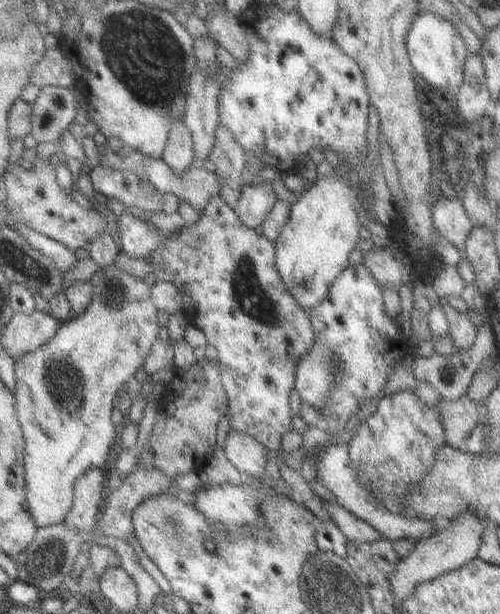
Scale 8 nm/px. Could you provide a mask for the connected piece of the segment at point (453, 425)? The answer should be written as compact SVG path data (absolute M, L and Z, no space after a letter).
M463 395L452 401L439 399L436 405L440 415L443 444L464 451L463 442L478 422L480 404L471 402Z

